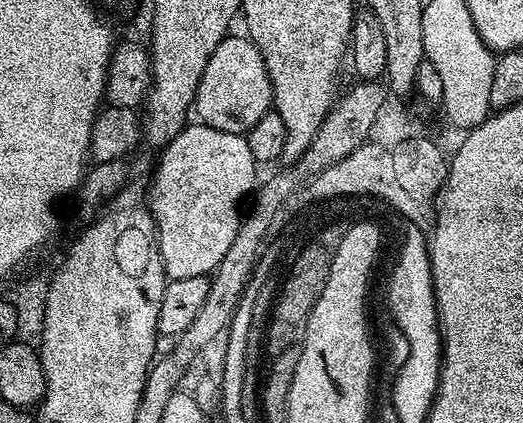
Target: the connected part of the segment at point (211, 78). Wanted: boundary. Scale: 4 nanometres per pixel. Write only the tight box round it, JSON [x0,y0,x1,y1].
[194,34,272,134]

